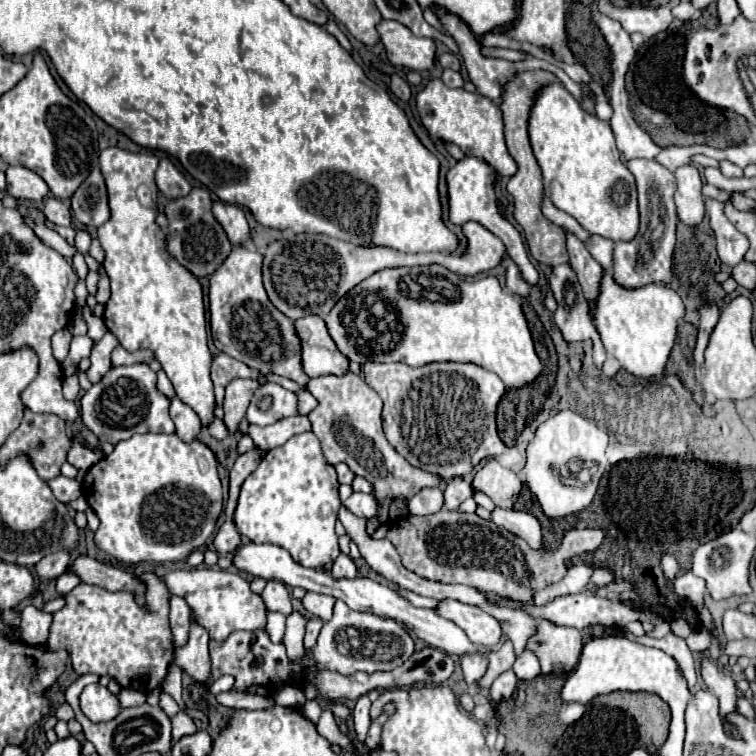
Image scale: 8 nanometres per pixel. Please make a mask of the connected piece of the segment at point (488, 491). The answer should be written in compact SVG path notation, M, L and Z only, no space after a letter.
M489 459L475 473L473 479L473 489L483 491L497 507L505 507L505 509L513 507L513 503L519 497L521 485L523 485L521 479L513 471L499 465L495 459Z

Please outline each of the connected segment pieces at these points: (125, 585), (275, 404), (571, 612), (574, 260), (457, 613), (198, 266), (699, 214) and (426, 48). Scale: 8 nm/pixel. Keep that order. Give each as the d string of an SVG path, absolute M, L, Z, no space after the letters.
M77 555L73 559L73 563L67 567L69 573L77 575L83 583L93 583L93 585L99 585L99 587L105 587L109 591L133 591L137 595L137 601L143 603L141 599L141 583L131 575L127 573L125 569L121 567L111 567L111 565L105 565L89 555Z
M277 383L261 385L247 409L247 421L255 425L271 425L293 415L297 415L297 395Z
M577 593L577 595L565 595L565 597L557 597L555 601L551 601L549 605L545 607L535 607L533 603L527 603L527 605L521 605L521 603L513 603L513 601L507 601L507 605L511 607L521 607L525 609L527 613L531 613L533 617L541 617L541 619L549 619L557 625L567 625L567 627L575 627L575 629L585 629L589 625L605 625L605 627L611 627L611 625L627 625L631 621L637 621L641 611L631 607L631 605L625 605L625 603L613 603L609 599L603 599L603 597L597 597L597 595L585 595L585 593Z
M565 229L565 235L567 235L567 253L569 253L569 265L571 269L577 273L577 279L583 287L583 293L589 301L593 301L597 297L597 287L599 287L599 281L601 281L601 275L603 275L603 269L601 265L591 257L591 253L585 249L583 241L571 233L569 229Z
M441 599L439 605L433 609L437 615L453 621L457 627L461 627L469 641L481 647L495 647L501 639L501 627L499 621L479 607L459 603L455 599Z
M193 189L187 197L169 201L165 207L165 215L169 219L167 247L169 253L179 259L183 267L187 267L197 277L213 275L223 261L231 253L231 243L219 225L219 221L211 213L211 195L205 189Z
M683 165L675 171L677 179L677 191L675 191L675 205L677 205L677 215L679 221L685 225L699 225L705 217L705 207L703 207L703 195L701 195L701 185L703 177L697 167L693 165Z
M381 21L377 25L381 43L385 45L387 59L397 67L407 67L413 71L433 69L435 43L427 37L413 35L399 21Z

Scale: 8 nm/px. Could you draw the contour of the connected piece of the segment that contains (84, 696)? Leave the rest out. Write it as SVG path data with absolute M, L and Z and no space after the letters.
M87 685L81 693L81 711L93 723L101 723L113 719L121 709L117 707L117 697L111 695L107 687Z

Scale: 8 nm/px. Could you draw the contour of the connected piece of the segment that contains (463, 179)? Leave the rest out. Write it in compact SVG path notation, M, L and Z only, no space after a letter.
M465 157L463 161L459 161L455 167L449 169L447 173L447 193L449 193L449 221L455 223L455 225L463 225L467 221L477 221L481 223L483 227L487 227L493 235L497 235L505 247L507 247L507 253L509 257L519 265L523 277L531 283L531 285L537 285L537 269L531 265L531 261L527 259L527 251L525 251L525 245L521 241L521 235L519 231L499 213L499 207L497 207L497 197L495 197L495 191L493 191L493 183L495 183L495 171L483 161L483 159L477 159L477 157Z

